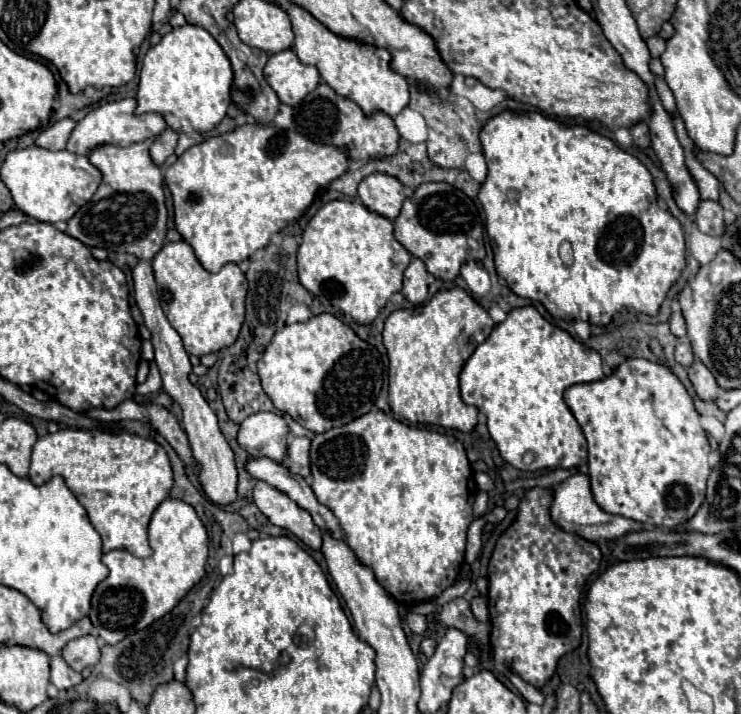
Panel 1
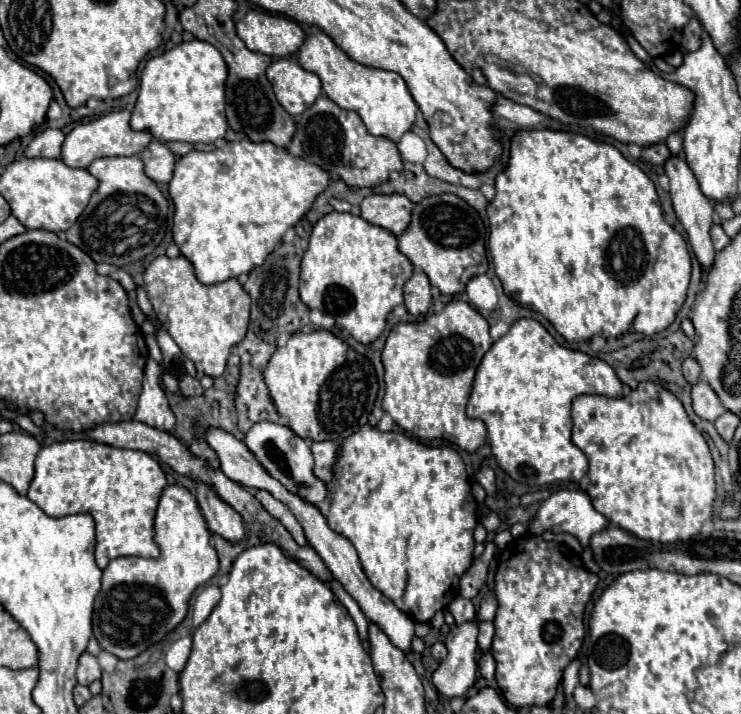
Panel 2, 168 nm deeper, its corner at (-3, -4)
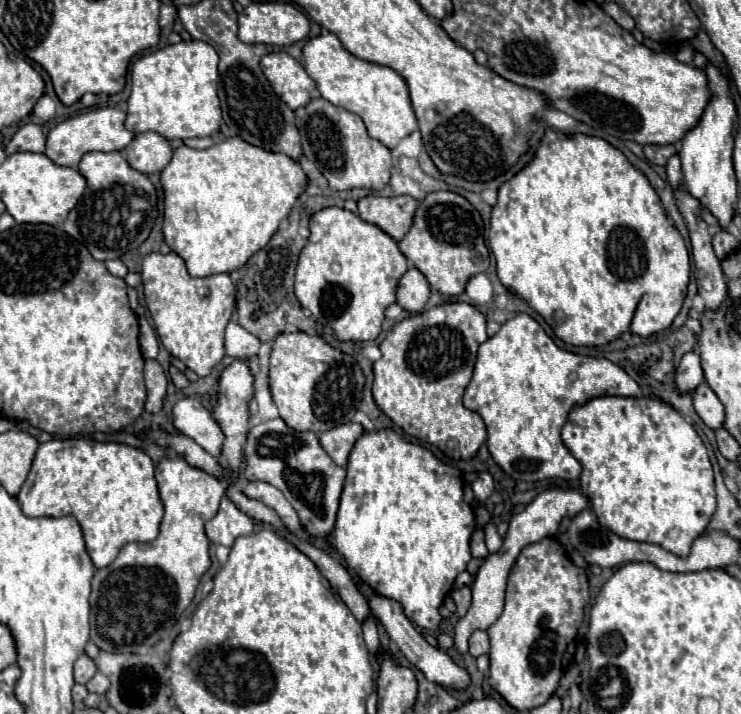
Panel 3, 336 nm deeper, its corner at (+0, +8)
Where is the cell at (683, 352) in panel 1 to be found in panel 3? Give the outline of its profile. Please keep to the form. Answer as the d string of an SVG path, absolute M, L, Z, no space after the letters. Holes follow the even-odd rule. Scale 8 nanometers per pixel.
M695 350L683 354L681 364L675 372L675 382L677 382L677 388L681 392L691 392L693 388L697 388L697 384L703 382L701 360L699 360L699 354Z

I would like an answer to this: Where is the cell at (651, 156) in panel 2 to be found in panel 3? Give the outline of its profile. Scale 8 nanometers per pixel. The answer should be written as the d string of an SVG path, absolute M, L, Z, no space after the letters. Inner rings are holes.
M647 144L647 146L643 146L643 152L645 152L645 156L647 156L649 162L653 162L653 164L661 164L661 166L663 166L663 164L667 162L667 158L669 158L671 154L675 154L677 150L675 150L673 144L667 144L667 146Z

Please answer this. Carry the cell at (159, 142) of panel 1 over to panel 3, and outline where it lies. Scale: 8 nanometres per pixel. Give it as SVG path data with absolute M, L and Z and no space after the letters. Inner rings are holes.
M157 132L137 134L123 152L129 164L145 174L161 172L171 162L173 156L169 142Z

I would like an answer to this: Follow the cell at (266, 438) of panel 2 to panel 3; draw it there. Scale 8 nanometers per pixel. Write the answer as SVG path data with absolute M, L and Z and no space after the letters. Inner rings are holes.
M281 418L257 422L249 428L245 442L247 480L263 480L277 486L283 496L297 510L303 528L317 538L325 538L333 532L335 514L339 508L339 496L343 492L345 468L337 466L321 448L317 434L297 432L289 428Z

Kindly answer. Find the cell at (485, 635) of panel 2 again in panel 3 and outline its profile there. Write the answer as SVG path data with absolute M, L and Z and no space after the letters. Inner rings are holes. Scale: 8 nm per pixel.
M475 630L469 638L469 654L471 656L481 656L481 654L487 654L489 652L489 638L487 638L487 632L483 630Z

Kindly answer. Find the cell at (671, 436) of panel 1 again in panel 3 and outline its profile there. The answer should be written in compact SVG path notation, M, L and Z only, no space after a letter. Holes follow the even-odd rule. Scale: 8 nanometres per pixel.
M647 396L591 398L581 406L573 406L561 436L583 466L581 492L591 500L601 524L627 540L659 544L677 556L689 554L693 540L707 528L716 510L716 492L707 448L695 428L673 406Z

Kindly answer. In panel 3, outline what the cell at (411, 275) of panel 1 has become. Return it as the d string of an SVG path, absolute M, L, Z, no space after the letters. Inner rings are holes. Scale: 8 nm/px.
M411 266L397 288L397 304L401 304L407 312L421 312L429 300L429 282L421 270Z

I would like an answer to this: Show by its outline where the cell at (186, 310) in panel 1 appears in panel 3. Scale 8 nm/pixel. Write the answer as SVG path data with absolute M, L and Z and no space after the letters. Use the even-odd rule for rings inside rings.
M151 252L143 258L143 286L147 308L157 334L171 356L179 358L197 376L207 376L225 356L225 326L235 310L235 284L229 274L193 278L175 252Z

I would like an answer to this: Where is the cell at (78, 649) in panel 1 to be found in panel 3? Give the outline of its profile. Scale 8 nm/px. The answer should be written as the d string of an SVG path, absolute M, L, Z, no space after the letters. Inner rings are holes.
M81 654L81 656L77 658L77 662L75 662L75 682L87 684L87 682L93 678L95 672L97 672L95 660L89 658L87 654Z

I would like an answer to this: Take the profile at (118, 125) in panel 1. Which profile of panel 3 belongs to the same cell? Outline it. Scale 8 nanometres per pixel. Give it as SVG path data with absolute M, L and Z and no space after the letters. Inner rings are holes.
M115 106L95 108L95 110L89 110L85 114L77 114L73 118L67 118L67 120L59 122L53 130L49 130L45 156L49 156L55 164L75 168L79 164L81 156L87 154L87 152L93 152L93 150L99 150L99 152L123 150L135 138L135 134L129 132L123 126L123 122L125 122L125 112L121 108L115 108Z

